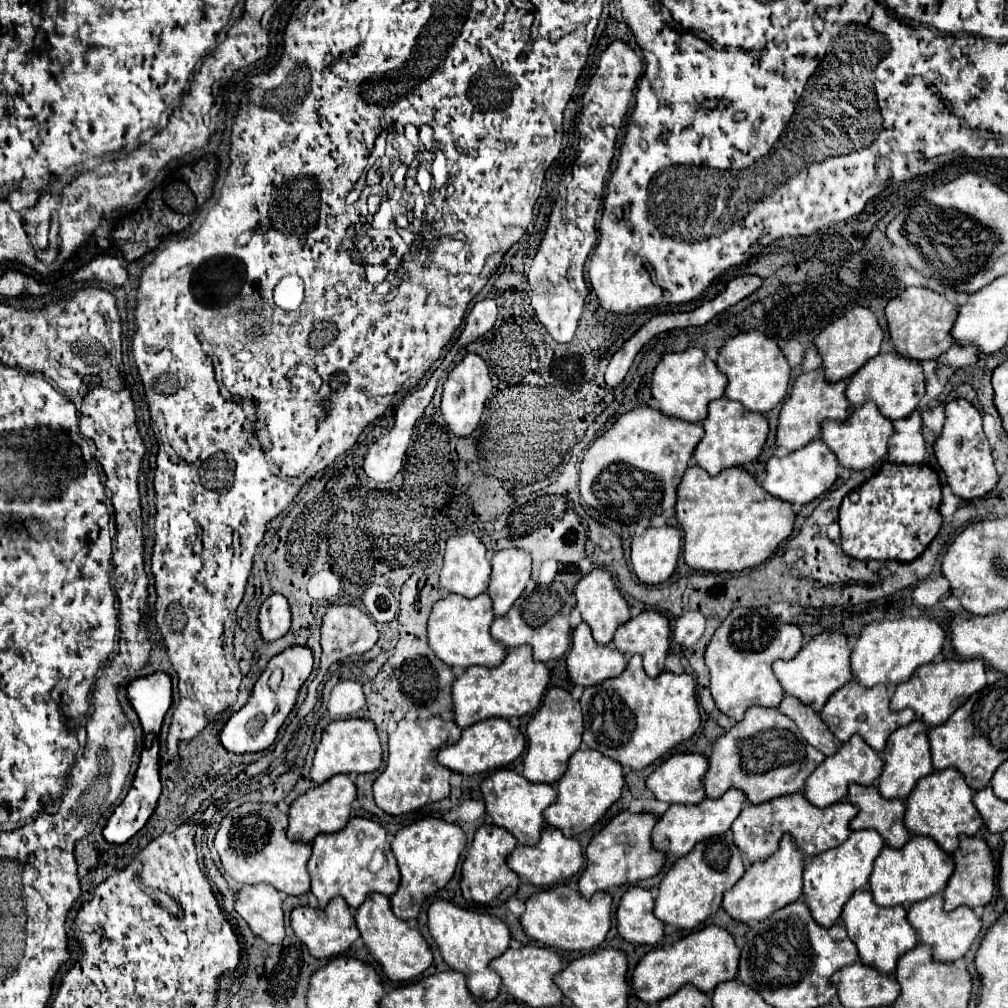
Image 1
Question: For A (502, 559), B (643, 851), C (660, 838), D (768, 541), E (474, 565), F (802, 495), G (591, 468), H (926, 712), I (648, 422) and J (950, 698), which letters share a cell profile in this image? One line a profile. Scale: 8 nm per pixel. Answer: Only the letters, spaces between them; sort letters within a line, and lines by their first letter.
A
B
C
D
E
F
G I
H J

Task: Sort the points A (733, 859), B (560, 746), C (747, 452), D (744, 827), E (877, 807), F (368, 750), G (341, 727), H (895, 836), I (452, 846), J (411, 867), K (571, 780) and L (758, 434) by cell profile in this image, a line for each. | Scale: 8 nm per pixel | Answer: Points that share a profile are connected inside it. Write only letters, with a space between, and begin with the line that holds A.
A
B
C L
D
E H
F G
I J
K

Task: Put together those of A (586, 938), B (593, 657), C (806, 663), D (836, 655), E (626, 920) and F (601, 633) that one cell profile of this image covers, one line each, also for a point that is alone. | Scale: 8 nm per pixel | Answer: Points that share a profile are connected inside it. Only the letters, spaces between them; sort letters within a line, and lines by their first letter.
A
B
C D
E
F

